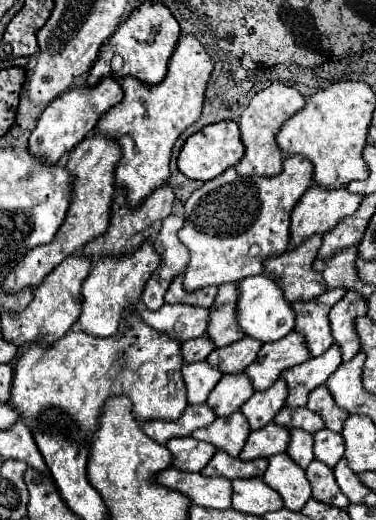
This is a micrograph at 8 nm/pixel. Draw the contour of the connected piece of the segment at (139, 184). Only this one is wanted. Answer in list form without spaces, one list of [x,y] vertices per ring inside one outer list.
[[[182,35],[168,61],[164,81],[144,85],[136,77],[120,79],[124,99],[100,117],[96,131],[112,135],[122,145],[122,159],[116,165],[116,185],[126,189],[126,199],[132,207],[166,183],[172,147],[182,131],[200,119],[204,91],[212,69],[214,61],[206,53],[204,45],[200,45],[194,35]]]

